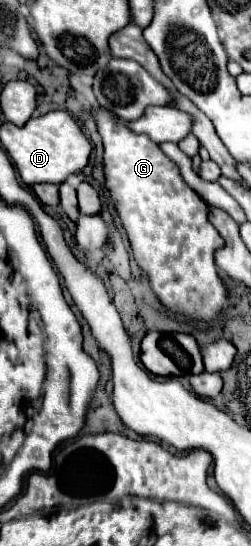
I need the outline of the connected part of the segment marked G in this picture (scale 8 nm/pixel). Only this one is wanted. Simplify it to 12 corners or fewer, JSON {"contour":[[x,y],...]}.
{"contour":[[92,109],[134,259],[174,313],[228,303],[206,203],[146,135]]}

